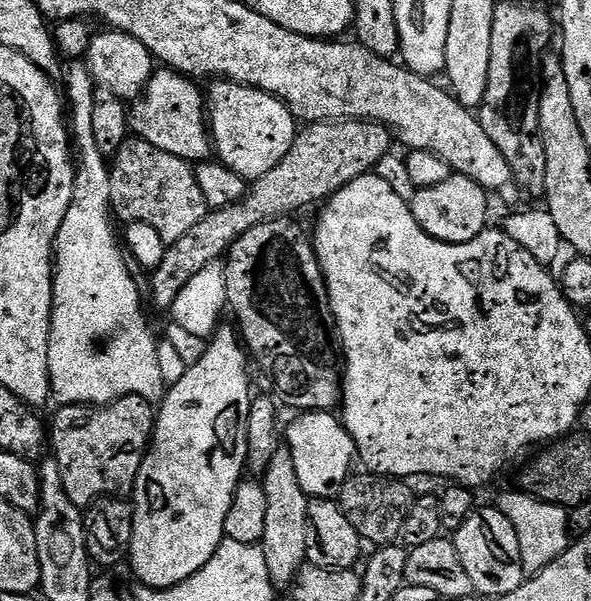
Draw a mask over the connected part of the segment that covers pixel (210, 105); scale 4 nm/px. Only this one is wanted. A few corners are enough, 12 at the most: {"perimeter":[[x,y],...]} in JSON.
{"perimeter":[[240,83],[206,91],[219,162],[253,181],[286,157],[298,121]]}

